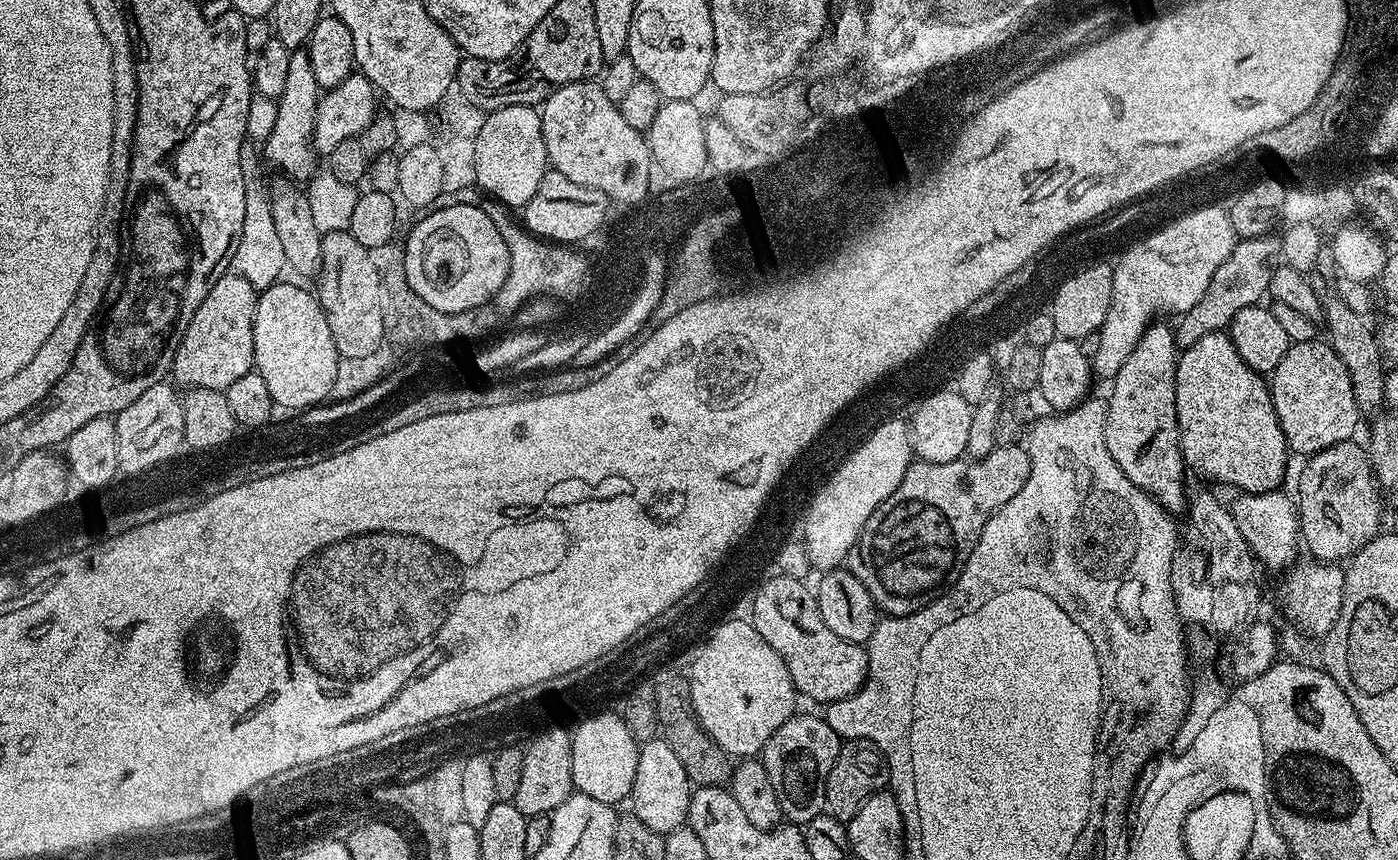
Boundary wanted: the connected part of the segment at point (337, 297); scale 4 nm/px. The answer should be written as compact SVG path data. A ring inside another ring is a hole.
M347 230L330 231L321 237L322 258L317 275L316 297L330 325L336 352L341 358L368 354L380 338L379 284L371 249L362 246Z

